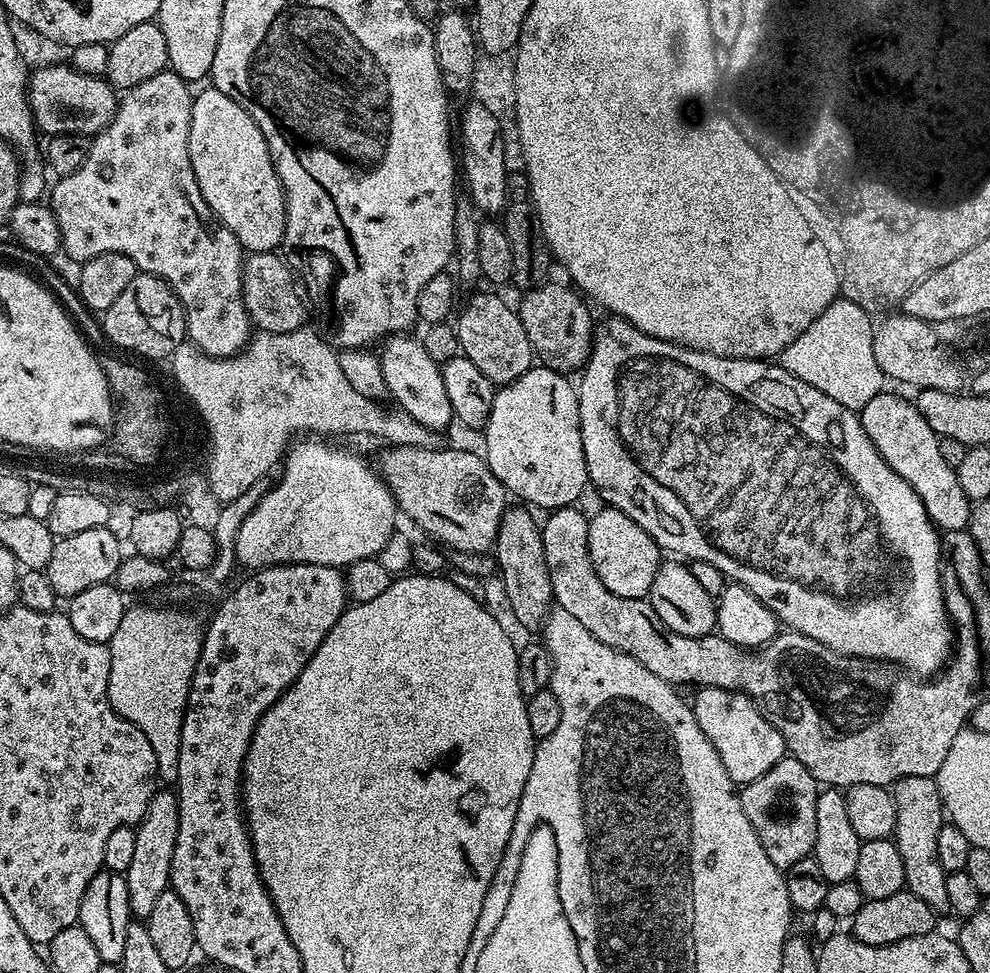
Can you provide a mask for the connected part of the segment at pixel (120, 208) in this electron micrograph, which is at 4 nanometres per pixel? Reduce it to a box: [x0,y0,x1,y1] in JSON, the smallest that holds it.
[50,70,254,356]

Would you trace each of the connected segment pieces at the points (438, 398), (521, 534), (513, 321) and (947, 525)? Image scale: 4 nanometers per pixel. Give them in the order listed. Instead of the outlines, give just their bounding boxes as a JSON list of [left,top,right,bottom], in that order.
[[378,334,454,430],[494,506,553,629],[454,292,534,386],[859,392,973,533]]

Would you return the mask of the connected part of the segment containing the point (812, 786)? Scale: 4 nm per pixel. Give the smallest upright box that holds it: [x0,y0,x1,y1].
[738,754,820,870]

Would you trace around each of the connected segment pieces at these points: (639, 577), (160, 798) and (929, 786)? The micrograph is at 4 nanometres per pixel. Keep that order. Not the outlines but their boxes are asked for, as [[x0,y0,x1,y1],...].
[[588,506,662,600],[122,791,178,922],[891,776,950,914]]

